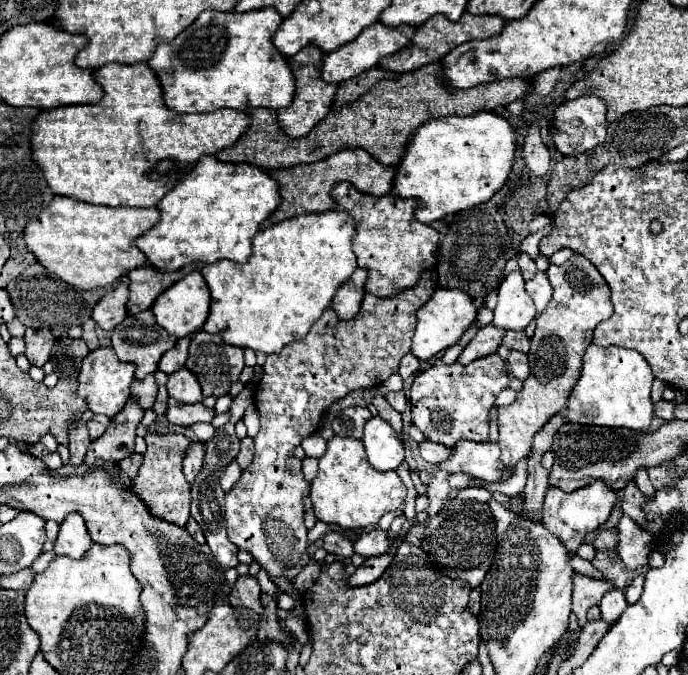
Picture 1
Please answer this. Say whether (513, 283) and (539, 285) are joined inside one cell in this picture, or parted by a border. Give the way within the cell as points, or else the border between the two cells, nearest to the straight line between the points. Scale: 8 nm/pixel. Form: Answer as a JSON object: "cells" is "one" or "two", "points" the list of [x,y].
{"cells":"two","points":[[526,282],[527,293],[537,306],[538,314]]}

